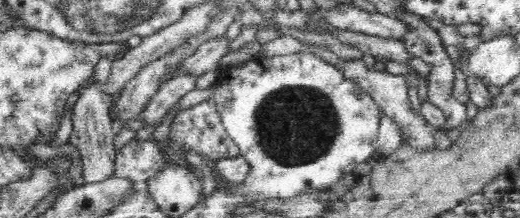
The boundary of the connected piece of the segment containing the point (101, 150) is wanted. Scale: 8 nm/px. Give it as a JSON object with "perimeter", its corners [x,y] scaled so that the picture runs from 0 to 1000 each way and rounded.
{"perimeter":[[[165,385],[154,417],[138,523],[140,601],[133,651],[152,679],[160,743],[158,807],[165,844],[200,835],[221,807],[225,693],[219,679],[221,596],[215,587],[212,495],[217,450],[188,385]]]}

